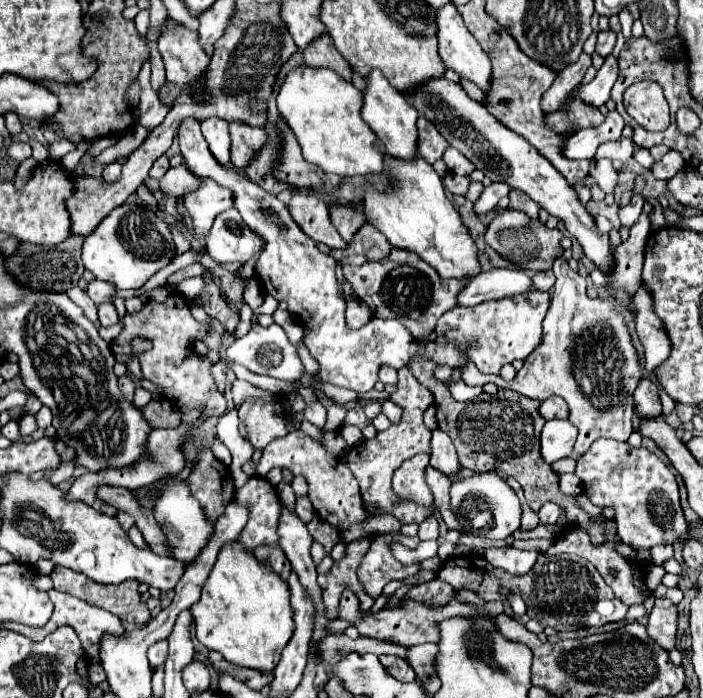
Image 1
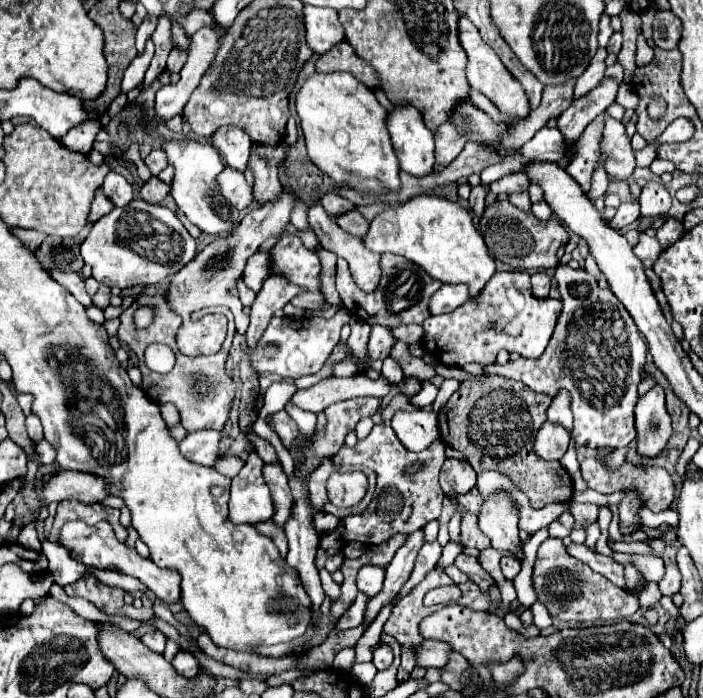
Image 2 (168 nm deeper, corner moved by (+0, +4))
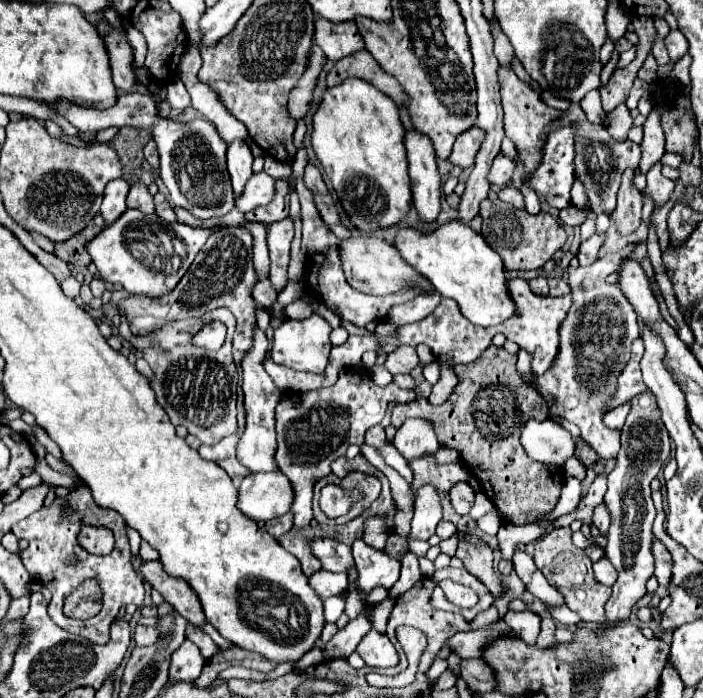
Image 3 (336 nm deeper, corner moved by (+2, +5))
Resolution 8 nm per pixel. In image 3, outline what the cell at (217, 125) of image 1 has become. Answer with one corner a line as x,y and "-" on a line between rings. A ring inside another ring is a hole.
234,140
228,144
228,172
232,180
234,194
240,196
240,190
244,188
244,182
252,176
252,152
244,140

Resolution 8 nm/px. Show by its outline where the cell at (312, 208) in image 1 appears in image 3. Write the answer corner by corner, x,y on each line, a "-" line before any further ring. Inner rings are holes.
354,236
350,238
350,242
342,240
338,244
338,254
342,260
342,268
346,274
346,280
362,294
372,294
372,296
382,296
382,294
392,294
396,290
400,290
400,286
404,286
406,282
420,282
420,286
424,286
424,292
432,290
432,284
428,280
424,280
420,274
416,274
398,254
398,250
374,236

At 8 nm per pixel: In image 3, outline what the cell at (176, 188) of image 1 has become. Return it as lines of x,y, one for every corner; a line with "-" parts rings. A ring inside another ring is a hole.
138,182
130,188
128,192
128,208
138,208
144,214
152,214
154,212
154,202
152,202
152,194
148,190
146,184

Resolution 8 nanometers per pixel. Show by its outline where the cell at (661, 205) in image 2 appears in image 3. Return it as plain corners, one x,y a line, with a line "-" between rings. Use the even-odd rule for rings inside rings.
648,114
648,120
644,124
644,140
640,146
642,146
640,172
648,174
654,162
660,160
660,156
664,154
664,132
660,130
660,122
656,122
656,114

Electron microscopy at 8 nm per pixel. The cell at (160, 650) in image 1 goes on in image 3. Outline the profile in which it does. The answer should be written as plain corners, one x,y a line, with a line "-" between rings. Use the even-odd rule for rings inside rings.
138,626
136,632
134,632
134,640
138,646
152,646
156,644
160,638
158,630
156,628
148,628
148,626

